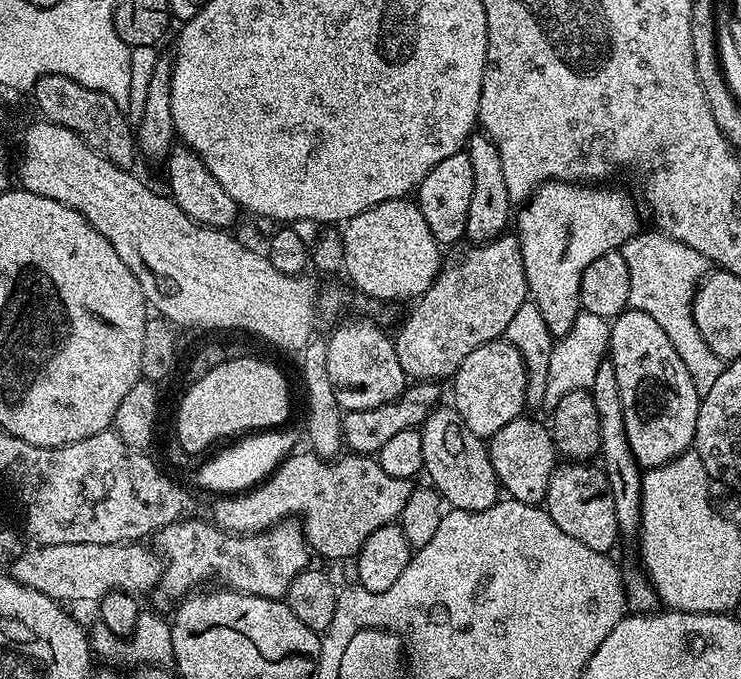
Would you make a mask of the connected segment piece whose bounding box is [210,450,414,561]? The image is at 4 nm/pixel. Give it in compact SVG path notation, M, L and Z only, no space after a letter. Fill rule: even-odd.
M296 450L259 486L236 495L221 495L212 508L210 519L225 531L251 534L296 517L315 555L317 552L328 560L351 561L374 530L399 521L413 487L412 480L390 478L368 454L344 454L327 460L311 450Z

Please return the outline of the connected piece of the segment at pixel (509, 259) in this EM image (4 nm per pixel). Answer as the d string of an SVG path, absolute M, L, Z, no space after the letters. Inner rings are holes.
M505 234L468 247L472 248L461 247L456 250L461 252L441 263L434 282L411 305L412 313L405 318L400 333L395 333L398 362L402 362L405 377L413 381L444 382L455 376L458 366L478 346L505 335L514 314L529 299L520 241L515 235Z

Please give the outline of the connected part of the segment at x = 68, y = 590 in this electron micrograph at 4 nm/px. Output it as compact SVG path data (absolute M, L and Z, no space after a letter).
M70 542L50 546L42 544L21 551L10 564L10 575L22 586L30 590L38 590L51 597L52 600L69 602L68 600L100 599L113 590L129 594L141 594L157 587L164 573L165 561L159 551L151 547L143 548L140 542L122 544L91 544L90 542Z

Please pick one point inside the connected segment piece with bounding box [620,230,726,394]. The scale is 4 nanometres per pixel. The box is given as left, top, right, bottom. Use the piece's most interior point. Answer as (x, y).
(665, 273)

